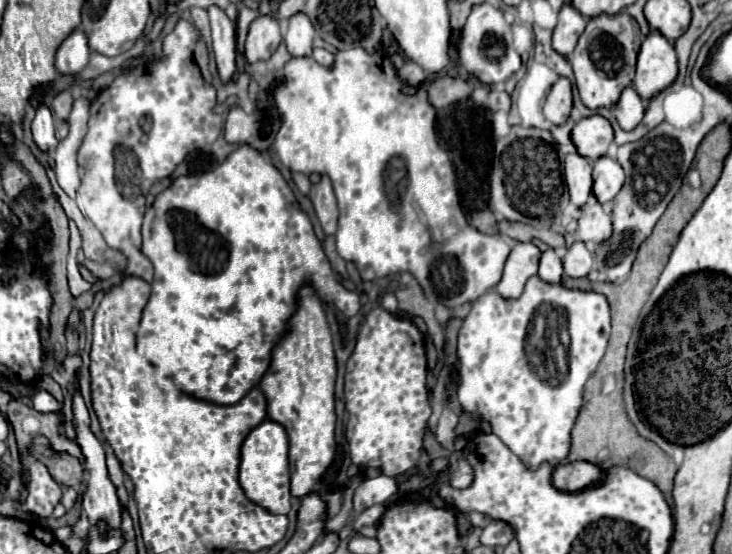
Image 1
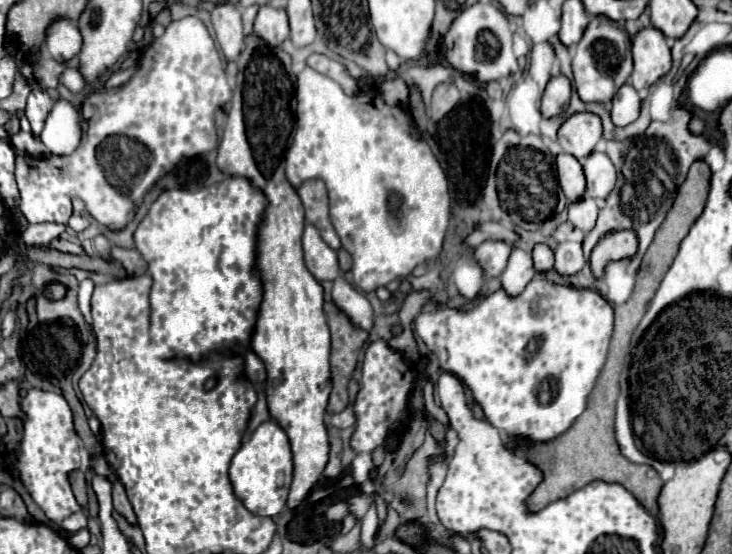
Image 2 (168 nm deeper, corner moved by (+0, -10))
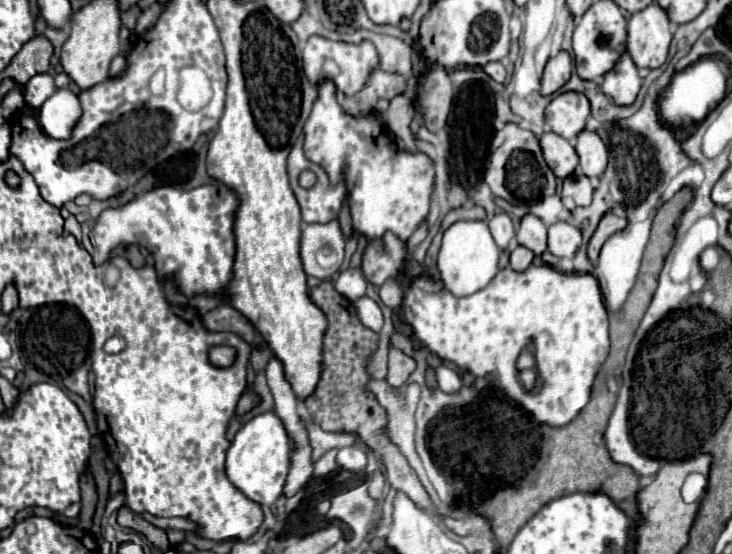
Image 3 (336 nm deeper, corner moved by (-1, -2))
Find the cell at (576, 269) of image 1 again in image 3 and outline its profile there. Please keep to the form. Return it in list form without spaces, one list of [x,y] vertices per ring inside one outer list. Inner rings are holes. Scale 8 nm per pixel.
[[[558,221],[548,227],[548,251],[556,257],[574,257],[580,241],[580,231],[566,221]]]

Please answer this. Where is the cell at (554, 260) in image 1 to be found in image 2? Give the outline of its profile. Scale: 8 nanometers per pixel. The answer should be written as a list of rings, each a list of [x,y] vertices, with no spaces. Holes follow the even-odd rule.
[[[537,245],[533,249],[533,261],[535,261],[537,271],[551,271],[555,259],[553,259],[553,251],[549,249],[549,245]]]

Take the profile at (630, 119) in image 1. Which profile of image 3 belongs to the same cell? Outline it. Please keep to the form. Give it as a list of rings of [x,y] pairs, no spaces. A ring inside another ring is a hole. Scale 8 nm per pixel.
[[[622,53],[618,63],[604,75],[602,79],[602,93],[610,97],[616,105],[630,105],[642,85],[642,77],[638,67],[630,59],[628,53]]]

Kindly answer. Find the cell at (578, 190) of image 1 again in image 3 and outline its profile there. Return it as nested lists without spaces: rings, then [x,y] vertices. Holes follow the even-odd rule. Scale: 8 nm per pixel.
[[[552,131],[542,133],[540,147],[542,147],[542,153],[544,153],[548,167],[554,171],[556,177],[566,179],[568,175],[574,173],[574,169],[578,165],[578,155],[576,155],[574,145],[568,139],[564,139]]]

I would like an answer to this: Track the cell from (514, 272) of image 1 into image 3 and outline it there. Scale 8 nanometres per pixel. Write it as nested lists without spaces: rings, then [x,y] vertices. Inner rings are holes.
[[[516,245],[516,247],[512,249],[512,253],[510,253],[510,267],[512,267],[514,271],[524,271],[524,269],[530,267],[532,259],[534,259],[534,253],[532,253],[530,249],[526,249],[526,247],[522,247],[522,245]]]

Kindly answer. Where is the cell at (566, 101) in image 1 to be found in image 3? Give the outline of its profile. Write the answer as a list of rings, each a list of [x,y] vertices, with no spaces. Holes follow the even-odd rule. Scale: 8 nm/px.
[[[560,51],[556,57],[548,59],[546,63],[540,93],[552,95],[570,79],[570,73],[572,73],[572,57],[566,51]]]

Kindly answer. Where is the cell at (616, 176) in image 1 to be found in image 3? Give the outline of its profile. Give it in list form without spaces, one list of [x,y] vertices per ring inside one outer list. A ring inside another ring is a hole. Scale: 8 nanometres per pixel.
[[[580,131],[576,137],[576,151],[578,151],[578,163],[586,177],[600,177],[606,169],[608,151],[602,139],[594,131]]]

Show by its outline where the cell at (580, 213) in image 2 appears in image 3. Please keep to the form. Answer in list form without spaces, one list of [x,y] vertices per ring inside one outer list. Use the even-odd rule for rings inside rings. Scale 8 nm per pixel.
[[[570,175],[570,179],[564,179],[562,183],[562,195],[570,197],[576,205],[590,205],[594,187],[590,185],[590,179],[586,175]]]

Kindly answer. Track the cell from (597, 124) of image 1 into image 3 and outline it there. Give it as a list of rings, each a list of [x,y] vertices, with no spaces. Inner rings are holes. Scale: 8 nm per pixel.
[[[576,91],[556,95],[546,107],[548,127],[570,141],[586,127],[588,115],[590,115],[590,101],[586,99],[586,95]]]

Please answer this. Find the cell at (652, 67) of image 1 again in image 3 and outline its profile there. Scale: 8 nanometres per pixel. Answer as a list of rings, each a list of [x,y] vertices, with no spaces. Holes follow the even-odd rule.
[[[656,3],[634,13],[628,19],[626,51],[638,67],[656,69],[666,61],[668,47],[672,41],[672,25]]]

